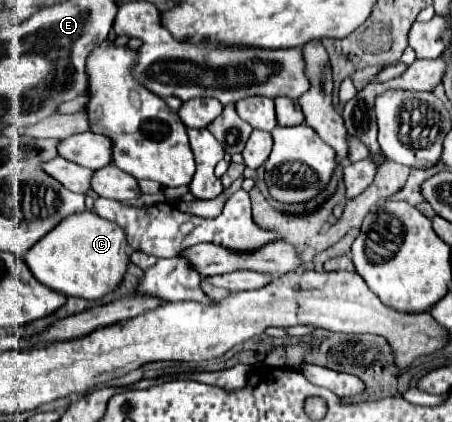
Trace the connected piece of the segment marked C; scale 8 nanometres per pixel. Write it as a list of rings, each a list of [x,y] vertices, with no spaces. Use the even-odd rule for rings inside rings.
[[[83,211],[81,215],[71,215],[63,219],[29,255],[25,255],[27,267],[33,271],[35,279],[45,287],[63,293],[65,297],[81,299],[101,299],[107,293],[113,293],[129,265],[127,253],[127,233],[113,221],[107,221],[93,211]]]

